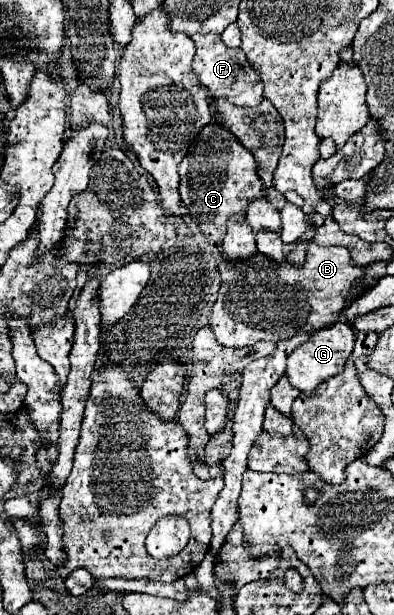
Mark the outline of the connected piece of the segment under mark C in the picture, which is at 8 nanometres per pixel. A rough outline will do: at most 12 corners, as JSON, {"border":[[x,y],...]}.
{"border":[[209,123],[179,165],[181,201],[221,245],[263,197],[253,155]]}

